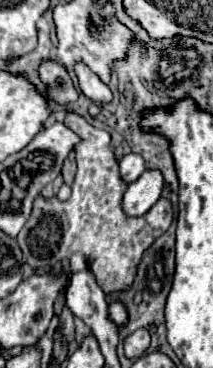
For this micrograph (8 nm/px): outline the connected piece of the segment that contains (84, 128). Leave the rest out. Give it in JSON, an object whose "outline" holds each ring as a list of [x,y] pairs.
{"outline":[[[74,113],[66,115],[64,125],[82,137],[74,149],[78,173],[76,181],[72,183],[72,195],[64,203],[58,201],[58,197],[44,199],[38,195],[34,199],[32,215],[26,221],[26,227],[18,233],[16,241],[26,263],[34,271],[48,271],[62,259],[68,259],[72,273],[90,267],[96,283],[106,295],[128,291],[134,283],[134,275],[144,251],[170,227],[172,205],[168,199],[158,199],[148,213],[140,217],[126,215],[122,211],[126,181],[120,177],[120,167],[110,147],[108,131],[90,125],[86,119]]]}

